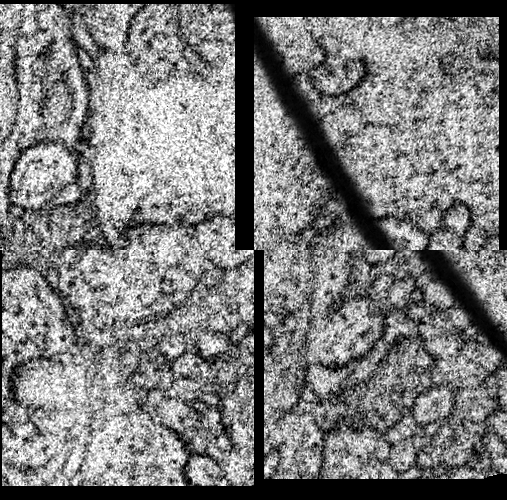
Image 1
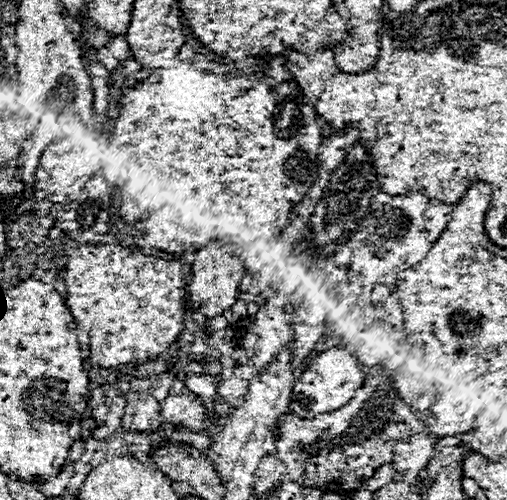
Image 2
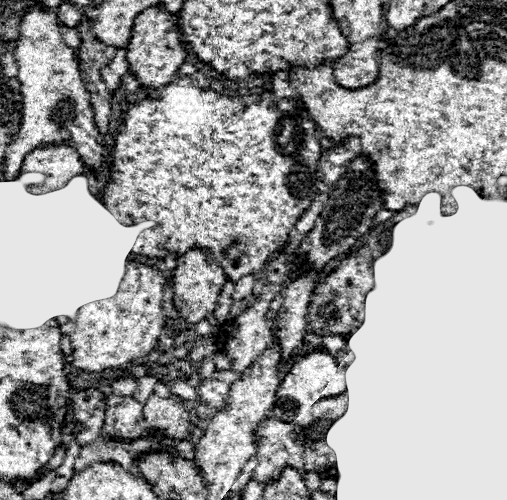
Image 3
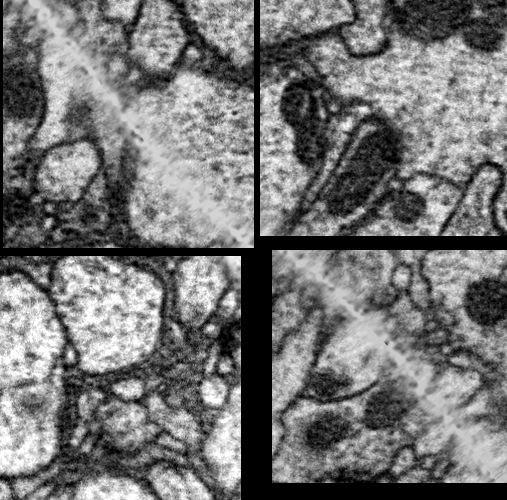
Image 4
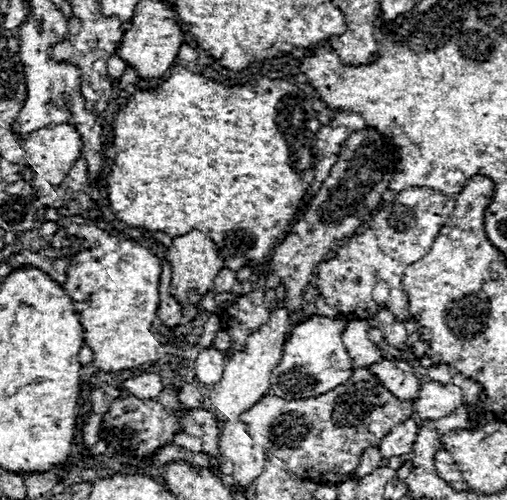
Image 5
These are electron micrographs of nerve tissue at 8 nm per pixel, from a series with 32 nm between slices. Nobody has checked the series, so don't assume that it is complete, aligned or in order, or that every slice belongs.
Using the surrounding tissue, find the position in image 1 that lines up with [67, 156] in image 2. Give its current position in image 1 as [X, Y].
[40, 164]

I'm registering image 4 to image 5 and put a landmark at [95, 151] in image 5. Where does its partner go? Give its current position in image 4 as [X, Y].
[114, 167]

